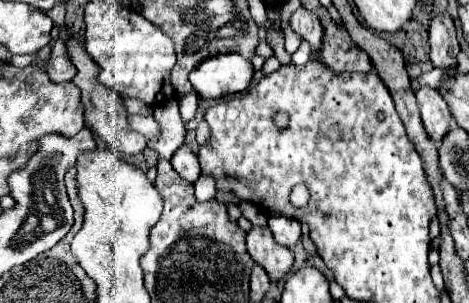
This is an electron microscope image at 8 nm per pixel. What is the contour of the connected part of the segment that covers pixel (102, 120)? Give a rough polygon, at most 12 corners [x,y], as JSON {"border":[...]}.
{"border":[[61,29],[81,89],[85,123],[125,155],[147,147],[123,97],[97,81],[97,63]]}

